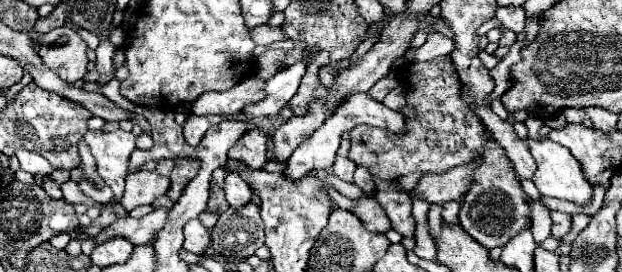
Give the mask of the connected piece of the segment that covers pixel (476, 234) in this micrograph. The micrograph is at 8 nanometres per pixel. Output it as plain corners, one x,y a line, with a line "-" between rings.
489,139
489,147
485,147
483,161
477,169
477,183
473,185
473,191
463,197
463,205
459,211
459,221
461,227
485,249
493,247
503,247
521,227
529,227
529,205
527,205
527,195
521,189
519,179
515,177
515,171
511,163
505,157
505,151

